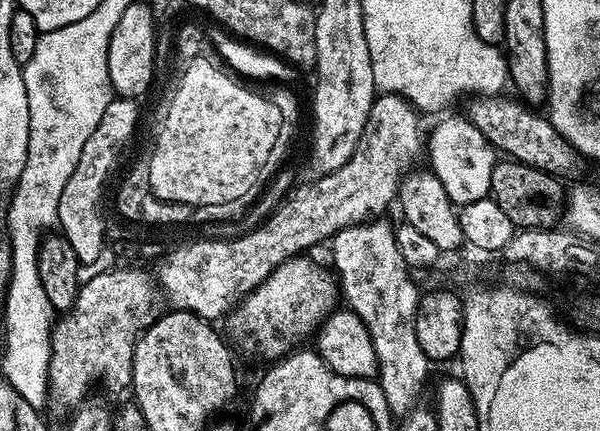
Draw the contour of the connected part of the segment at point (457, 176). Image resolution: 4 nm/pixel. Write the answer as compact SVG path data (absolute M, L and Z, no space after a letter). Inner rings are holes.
M465 116L446 118L428 134L429 169L444 184L444 192L461 208L480 201L491 193L492 170L496 163L496 149Z

